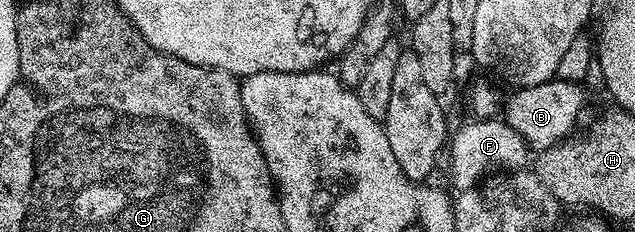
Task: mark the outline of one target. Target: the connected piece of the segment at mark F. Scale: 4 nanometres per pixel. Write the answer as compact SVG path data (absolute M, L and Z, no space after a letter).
M475 118L471 122L464 124L455 135L453 132L452 138L448 143L448 155L450 151L450 179L454 182L453 190L455 192L467 191L468 189L479 186L491 173L520 171L527 166L527 145L520 137L520 133L516 133L516 129L508 126L505 118Z

